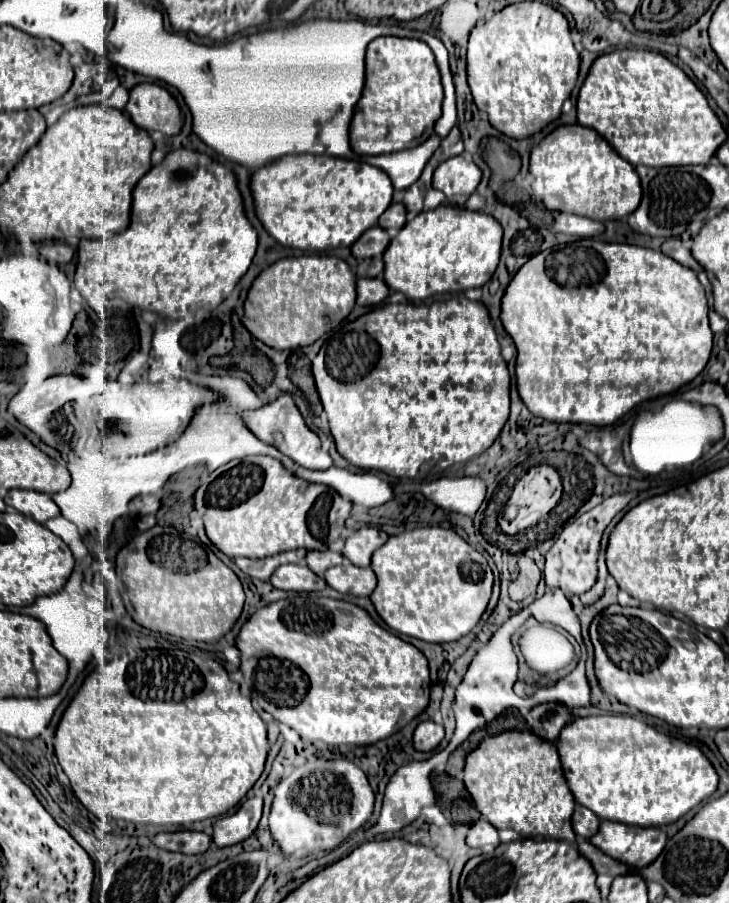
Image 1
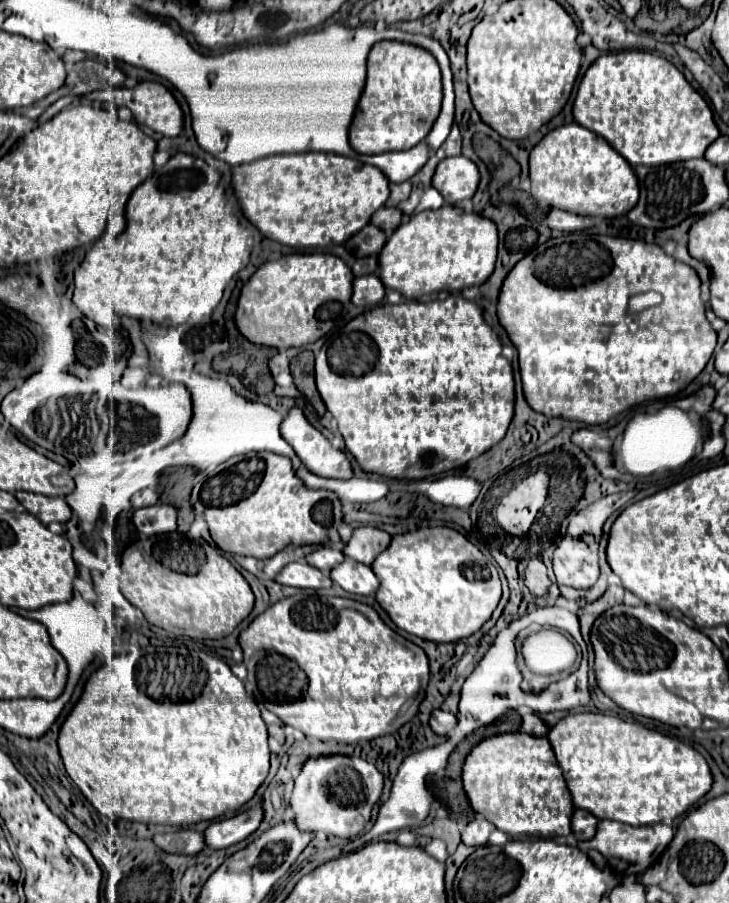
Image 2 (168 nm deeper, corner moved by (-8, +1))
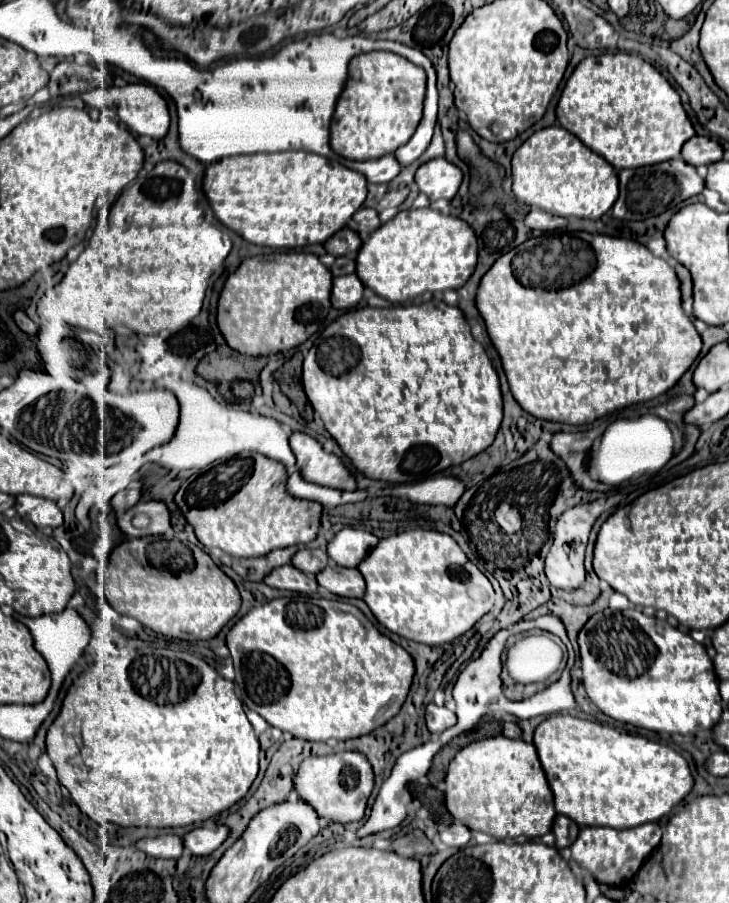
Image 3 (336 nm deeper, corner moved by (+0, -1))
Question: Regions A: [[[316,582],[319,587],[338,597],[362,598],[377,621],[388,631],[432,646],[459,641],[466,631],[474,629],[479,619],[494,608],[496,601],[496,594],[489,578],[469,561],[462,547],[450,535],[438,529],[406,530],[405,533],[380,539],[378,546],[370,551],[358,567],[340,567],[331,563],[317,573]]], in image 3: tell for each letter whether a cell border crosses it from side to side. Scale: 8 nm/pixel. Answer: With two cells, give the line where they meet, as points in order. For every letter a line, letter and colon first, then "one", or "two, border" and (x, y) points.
A: two, border (356, 567), (365, 582), (365, 591), (362, 597)

